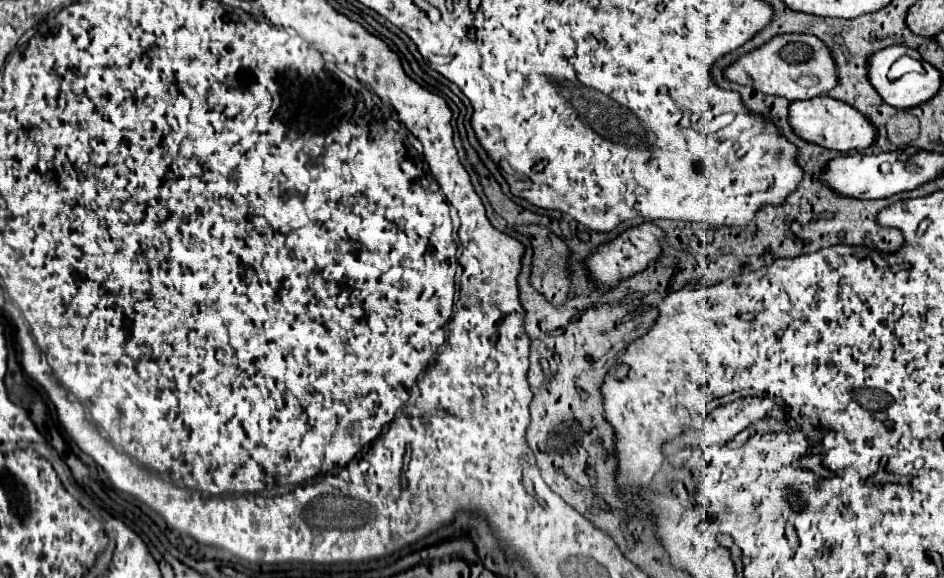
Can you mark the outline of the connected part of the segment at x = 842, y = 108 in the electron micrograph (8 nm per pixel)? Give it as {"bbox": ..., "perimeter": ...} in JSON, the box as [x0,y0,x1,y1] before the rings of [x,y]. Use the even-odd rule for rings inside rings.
{"bbox":[788,95,876,153],"perimeter":[[[828,95],[814,97],[808,101],[790,101],[788,123],[800,139],[826,147],[826,149],[842,151],[842,153],[852,151],[852,149],[862,151],[862,149],[870,147],[876,139],[876,131],[864,115],[858,115],[858,111],[854,111],[854,107],[844,105],[842,101],[836,101]]]}

